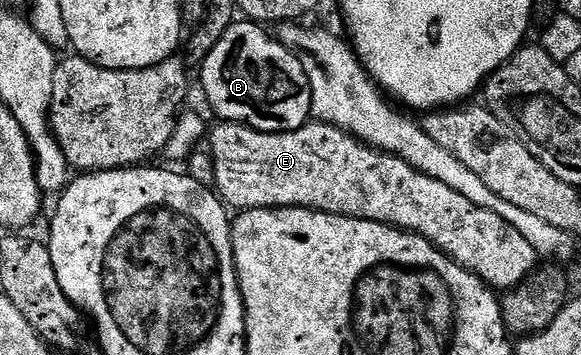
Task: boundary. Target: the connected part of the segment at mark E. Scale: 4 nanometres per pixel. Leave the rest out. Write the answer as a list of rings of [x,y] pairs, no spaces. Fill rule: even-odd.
[[[222,121],[218,125],[210,131],[212,171],[216,174],[214,187],[229,208],[253,211],[255,207],[308,207],[311,211],[386,223],[429,239],[456,264],[465,267],[471,275],[477,275],[493,289],[517,287],[538,266],[534,245],[530,245],[530,241],[526,241],[514,225],[490,213],[490,209],[474,205],[474,201],[466,201],[466,197],[462,197],[462,193],[454,193],[450,185],[442,185],[442,181],[434,181],[434,177],[421,175],[398,156],[377,151],[334,125],[309,121],[293,131],[278,133],[255,131],[245,123]]]

